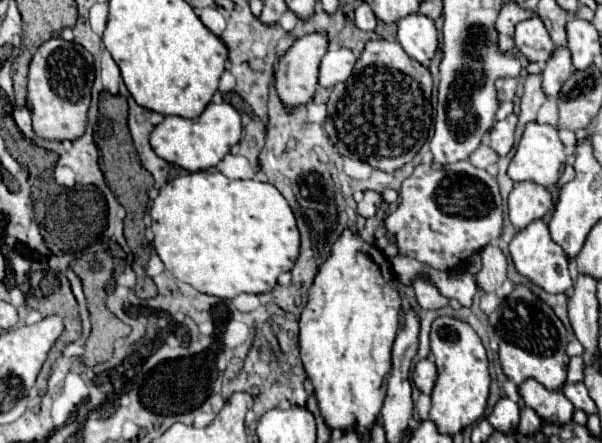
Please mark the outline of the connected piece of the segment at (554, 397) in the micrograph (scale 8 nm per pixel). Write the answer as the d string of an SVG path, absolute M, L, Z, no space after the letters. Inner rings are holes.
M526 379L520 385L520 397L528 407L532 407L542 419L552 423L568 423L572 419L574 407L564 397L562 391L548 391L536 379Z

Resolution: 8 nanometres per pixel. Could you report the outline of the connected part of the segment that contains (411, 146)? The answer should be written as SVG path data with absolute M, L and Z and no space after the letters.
M368 41L350 79L332 89L324 129L340 155L394 173L412 161L428 139L432 125L430 97L430 71L410 59L398 41Z

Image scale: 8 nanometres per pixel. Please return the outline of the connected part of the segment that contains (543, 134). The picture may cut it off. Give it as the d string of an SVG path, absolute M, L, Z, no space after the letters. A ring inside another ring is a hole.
M532 121L526 125L522 133L522 139L508 167L508 175L512 181L534 181L544 187L550 187L560 179L564 163L566 163L566 155L564 155L564 145L558 137L558 129L552 125L540 125Z

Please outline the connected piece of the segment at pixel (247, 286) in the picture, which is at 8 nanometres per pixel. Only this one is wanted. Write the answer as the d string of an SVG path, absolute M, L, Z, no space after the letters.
M196 171L172 179L160 189L152 209L154 247L164 267L196 291L220 299L240 293L266 293L278 275L292 269L300 233L282 193L264 181L232 181L220 171Z

